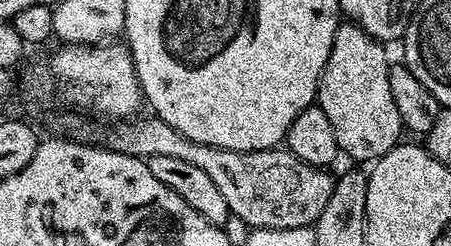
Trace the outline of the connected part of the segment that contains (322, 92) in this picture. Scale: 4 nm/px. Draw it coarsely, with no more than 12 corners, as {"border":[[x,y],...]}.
{"border":[[336,28],[316,104],[336,144],[370,164],[404,127],[387,47]]}

